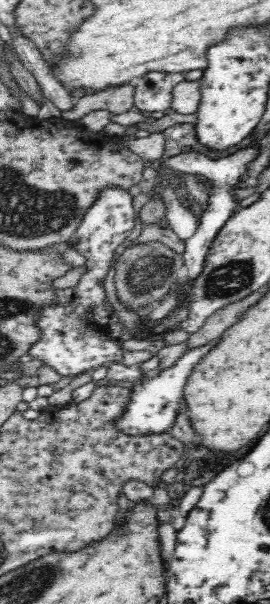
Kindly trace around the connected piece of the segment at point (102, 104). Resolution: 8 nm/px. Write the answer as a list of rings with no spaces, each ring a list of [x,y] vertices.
[[[125,84],[119,88],[107,88],[97,94],[75,99],[75,108],[69,112],[61,112],[62,119],[78,121],[93,110],[106,110],[112,116],[119,116],[125,112],[136,110],[134,106],[133,84]]]

